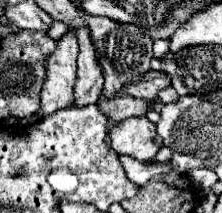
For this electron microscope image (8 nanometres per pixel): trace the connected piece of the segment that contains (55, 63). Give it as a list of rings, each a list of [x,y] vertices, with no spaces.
[[[75,30],[57,42],[57,50],[47,58],[47,80],[41,90],[39,116],[51,116],[57,110],[71,108],[75,100],[75,78],[77,78],[77,38]]]

